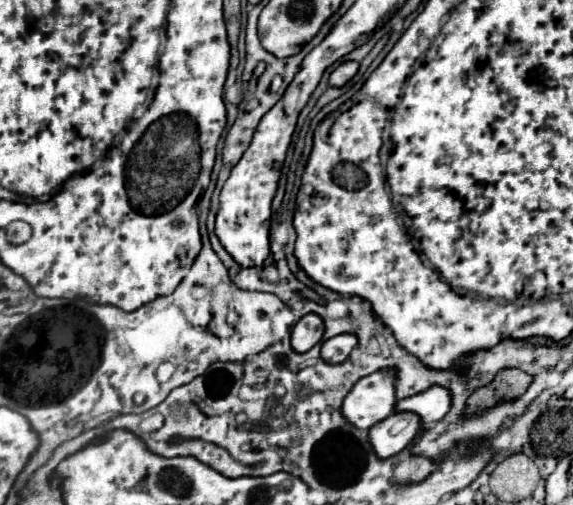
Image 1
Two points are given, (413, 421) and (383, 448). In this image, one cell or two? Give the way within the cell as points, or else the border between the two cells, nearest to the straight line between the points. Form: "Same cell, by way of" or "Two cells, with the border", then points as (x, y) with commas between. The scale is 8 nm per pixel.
Same cell, by way of (404, 434), (390, 442)

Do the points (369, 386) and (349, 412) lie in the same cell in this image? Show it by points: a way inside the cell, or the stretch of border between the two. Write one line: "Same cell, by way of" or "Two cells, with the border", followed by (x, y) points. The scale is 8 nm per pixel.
Same cell, by way of (364, 402)

